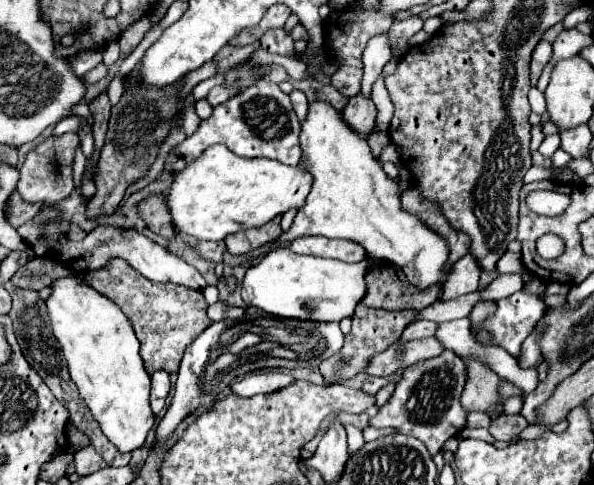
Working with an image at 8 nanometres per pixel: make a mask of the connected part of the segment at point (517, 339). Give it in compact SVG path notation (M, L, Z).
M515 292L497 302L497 312L487 320L487 330L493 332L495 344L511 356L519 354L521 342L531 334L535 322L545 314L545 304L539 296Z

